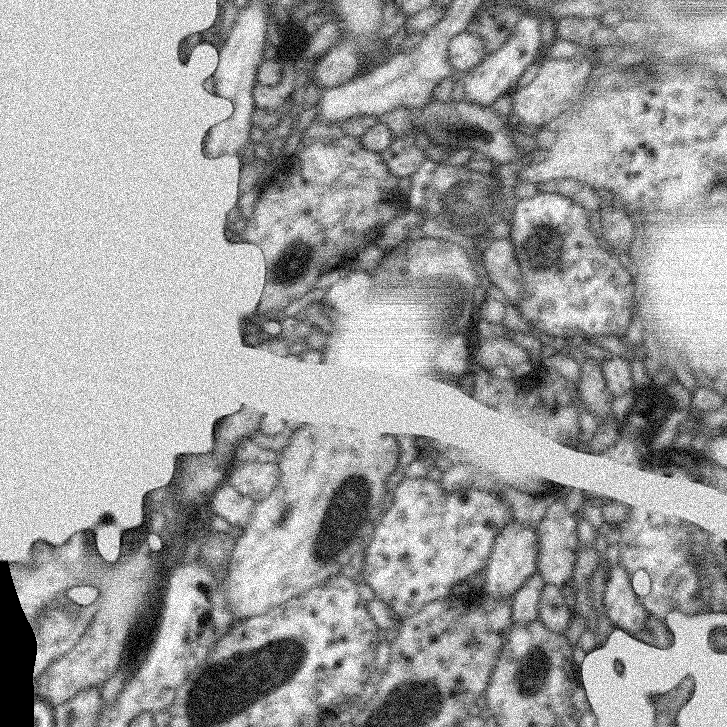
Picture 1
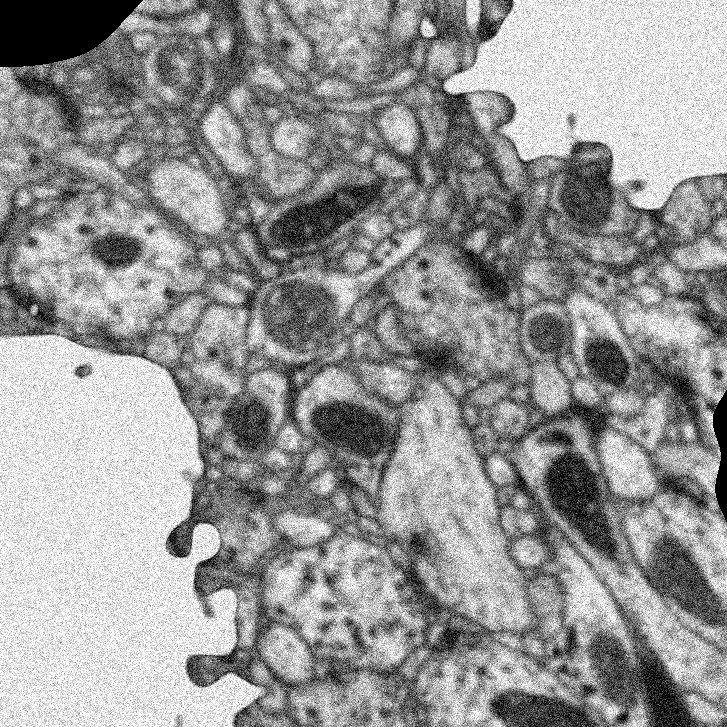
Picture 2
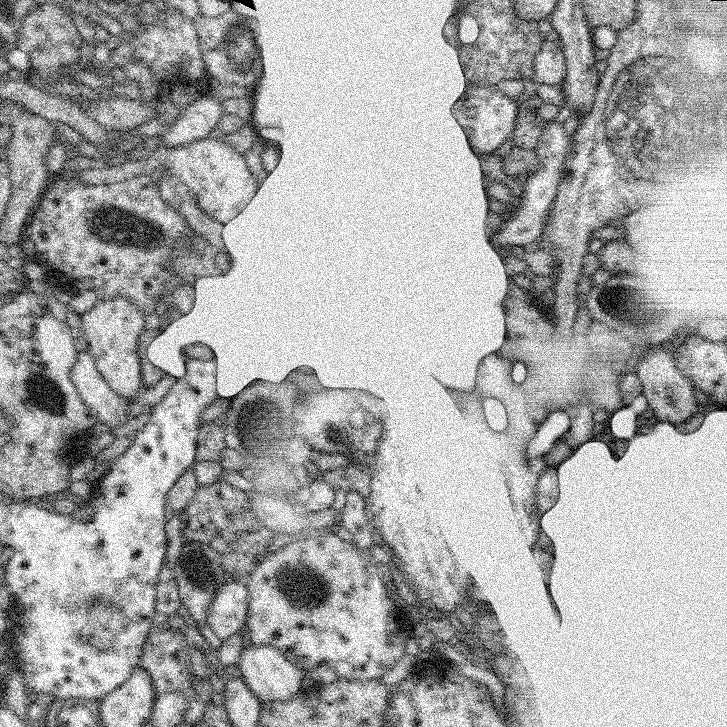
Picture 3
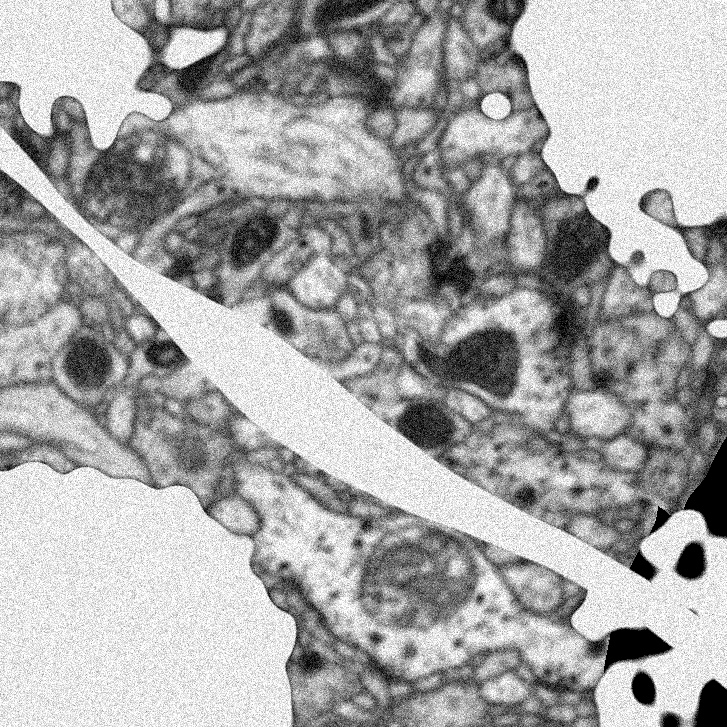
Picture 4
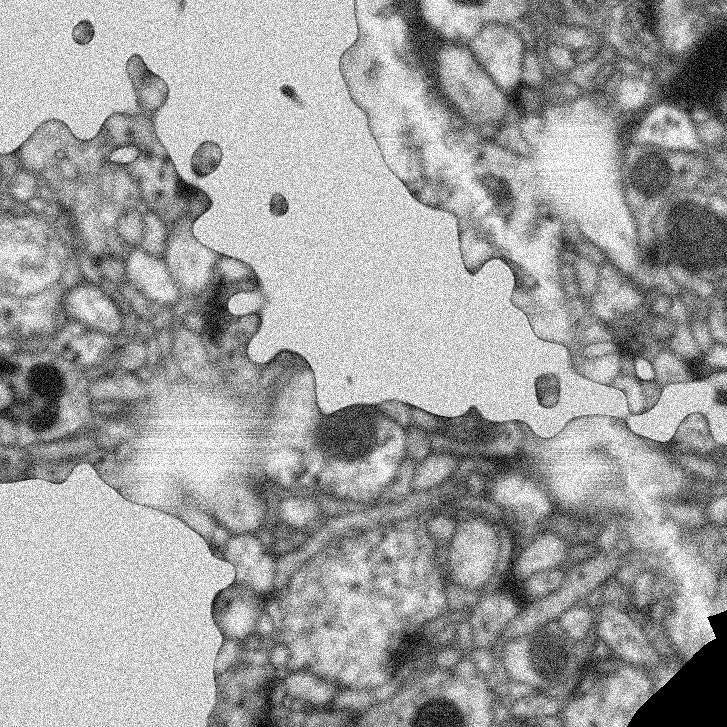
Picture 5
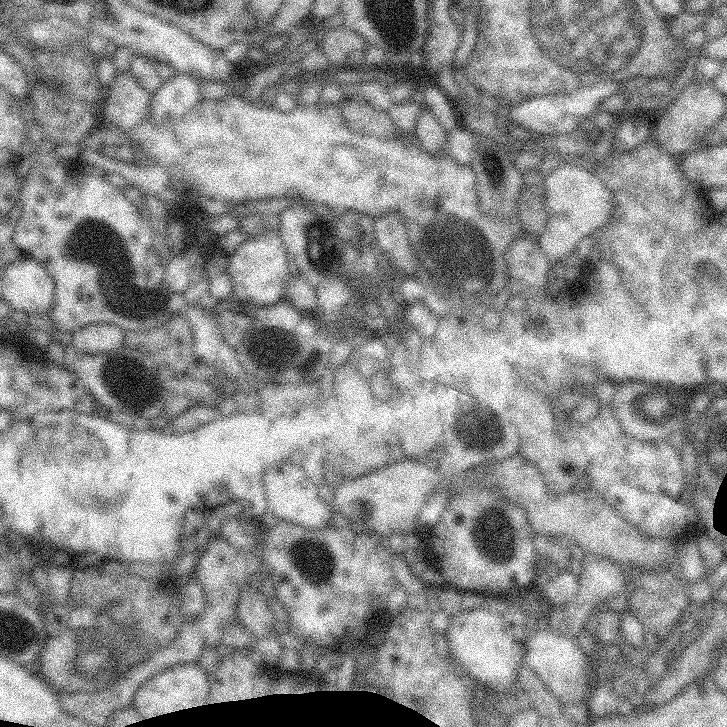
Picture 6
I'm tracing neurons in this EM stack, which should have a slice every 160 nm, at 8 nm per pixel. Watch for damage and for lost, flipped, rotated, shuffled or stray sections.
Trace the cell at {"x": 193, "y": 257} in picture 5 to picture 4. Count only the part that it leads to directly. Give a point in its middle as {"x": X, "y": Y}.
{"x": 598, "y": 413}

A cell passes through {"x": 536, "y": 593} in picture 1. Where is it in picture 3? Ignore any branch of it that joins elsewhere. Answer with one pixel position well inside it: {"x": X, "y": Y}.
{"x": 243, "y": 708}

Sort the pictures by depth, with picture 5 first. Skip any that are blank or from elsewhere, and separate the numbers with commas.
5, 1, 2, 3, 6, 4

